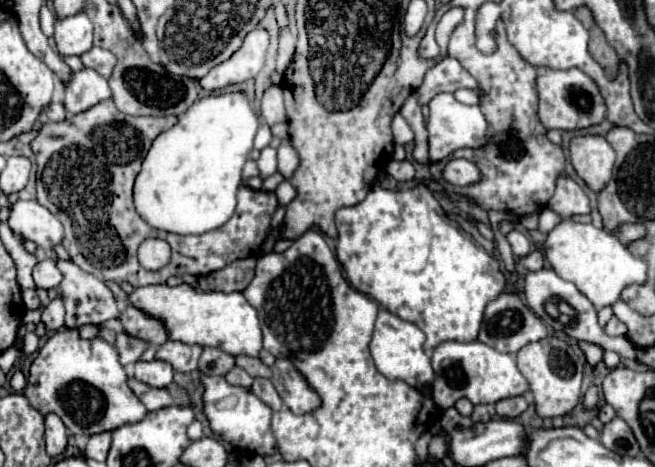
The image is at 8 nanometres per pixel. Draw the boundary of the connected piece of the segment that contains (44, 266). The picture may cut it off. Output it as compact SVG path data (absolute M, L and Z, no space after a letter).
M43 260L33 268L33 280L35 288L57 288L61 282L61 272L55 268L55 260Z

